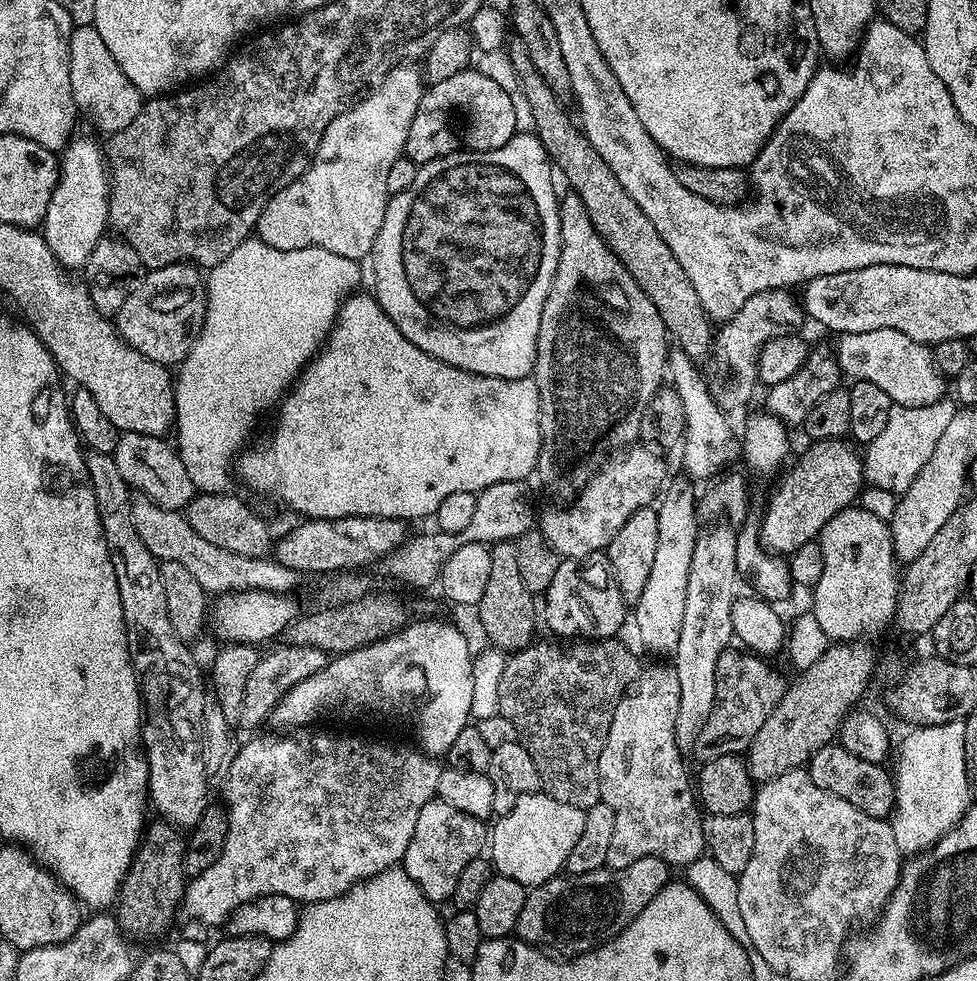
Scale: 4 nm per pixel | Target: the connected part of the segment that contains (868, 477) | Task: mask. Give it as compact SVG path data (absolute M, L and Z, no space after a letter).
M941 398L924 407L893 405L886 427L865 449L866 454L864 453L862 458L865 481L869 485L872 484L894 494L905 492L912 484L913 478L932 456L934 446L938 444L955 411L955 401L950 398Z

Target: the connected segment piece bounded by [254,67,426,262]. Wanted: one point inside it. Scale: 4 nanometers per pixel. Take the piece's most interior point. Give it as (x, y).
(338, 204)

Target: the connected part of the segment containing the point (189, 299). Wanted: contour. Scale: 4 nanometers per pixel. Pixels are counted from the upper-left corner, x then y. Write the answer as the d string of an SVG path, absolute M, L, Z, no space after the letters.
M191 262L153 268L114 317L117 333L138 354L165 366L179 365L204 325L208 294L202 272Z

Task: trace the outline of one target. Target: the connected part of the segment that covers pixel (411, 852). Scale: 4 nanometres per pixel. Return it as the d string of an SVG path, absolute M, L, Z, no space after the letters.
M433 798L422 806L422 814L418 814L414 838L410 838L410 846L406 846L402 867L425 898L433 902L448 902L454 894L454 885L458 883L458 874L462 874L462 869L485 848L485 821L458 810L458 806L450 806L450 802Z

